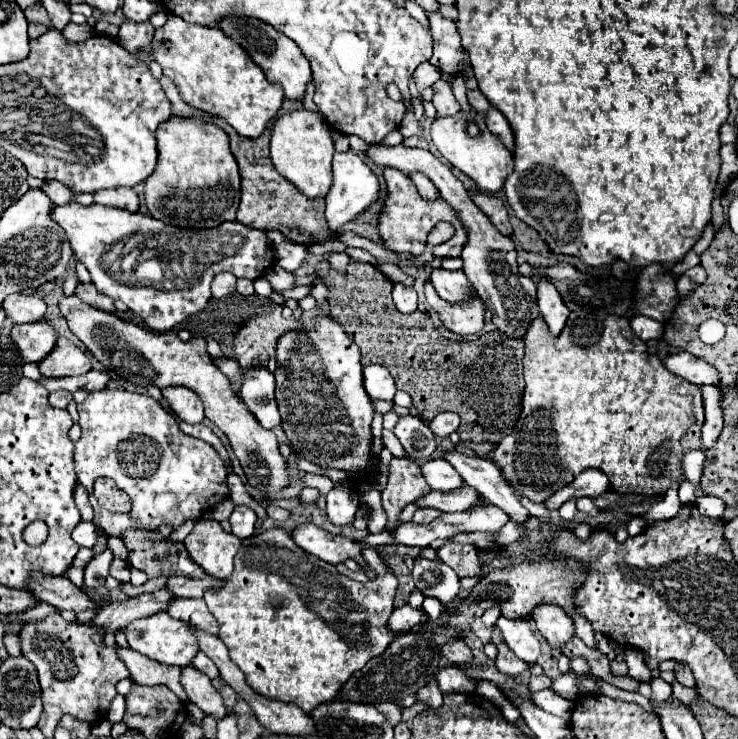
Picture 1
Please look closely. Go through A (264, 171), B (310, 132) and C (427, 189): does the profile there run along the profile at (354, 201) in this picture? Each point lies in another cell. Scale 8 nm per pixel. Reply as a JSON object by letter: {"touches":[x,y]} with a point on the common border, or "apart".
{"A":{"touches":[324,210]},"B":{"touches":[331,174]},"C":"apart"}

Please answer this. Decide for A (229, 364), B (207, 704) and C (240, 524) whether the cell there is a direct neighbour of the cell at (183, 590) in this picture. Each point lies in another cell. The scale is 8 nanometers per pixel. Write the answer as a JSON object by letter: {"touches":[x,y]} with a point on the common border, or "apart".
{"A":"apart","B":"apart","C":"apart"}

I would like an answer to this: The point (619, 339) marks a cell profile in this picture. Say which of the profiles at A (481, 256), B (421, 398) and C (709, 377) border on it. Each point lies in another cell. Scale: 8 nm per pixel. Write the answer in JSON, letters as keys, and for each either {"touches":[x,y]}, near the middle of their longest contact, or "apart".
{"A":{"touches":[529,325]},"B":{"touches":[521,395]},"C":{"touches":[679,375]}}

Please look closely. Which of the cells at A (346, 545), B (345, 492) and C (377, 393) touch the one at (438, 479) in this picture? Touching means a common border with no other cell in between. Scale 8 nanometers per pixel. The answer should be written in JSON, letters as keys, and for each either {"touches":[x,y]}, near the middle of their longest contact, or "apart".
{"A":"apart","B":"apart","C":"apart"}

